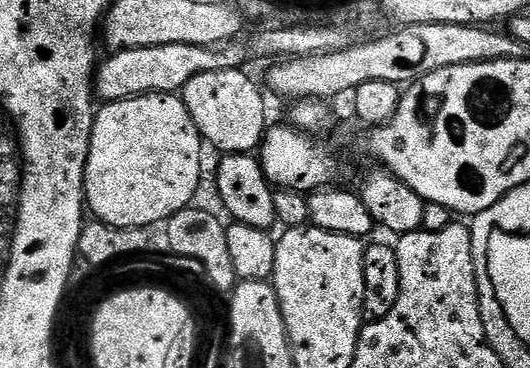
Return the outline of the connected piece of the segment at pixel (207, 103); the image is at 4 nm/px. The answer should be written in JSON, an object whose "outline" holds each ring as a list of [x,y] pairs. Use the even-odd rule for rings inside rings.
{"outline":[[[241,68],[204,73],[200,77],[193,78],[182,90],[186,107],[189,109],[195,125],[197,125],[198,131],[201,132],[203,140],[209,146],[211,143],[212,146],[219,147],[222,153],[253,152],[261,144],[264,138],[264,132],[268,127],[268,122],[266,123],[266,103],[262,100],[263,88],[261,86],[258,88],[246,73]]]}

